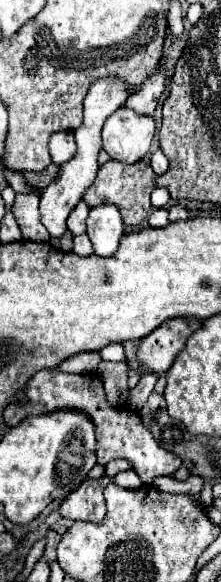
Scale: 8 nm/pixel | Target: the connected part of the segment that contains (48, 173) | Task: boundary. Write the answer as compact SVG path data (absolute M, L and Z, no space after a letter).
M50 164L42 173L29 173L22 172L24 174L24 178L28 184L32 184L35 186L42 187L42 189L46 188L50 182L52 182L57 174L58 174L59 166L56 164Z

